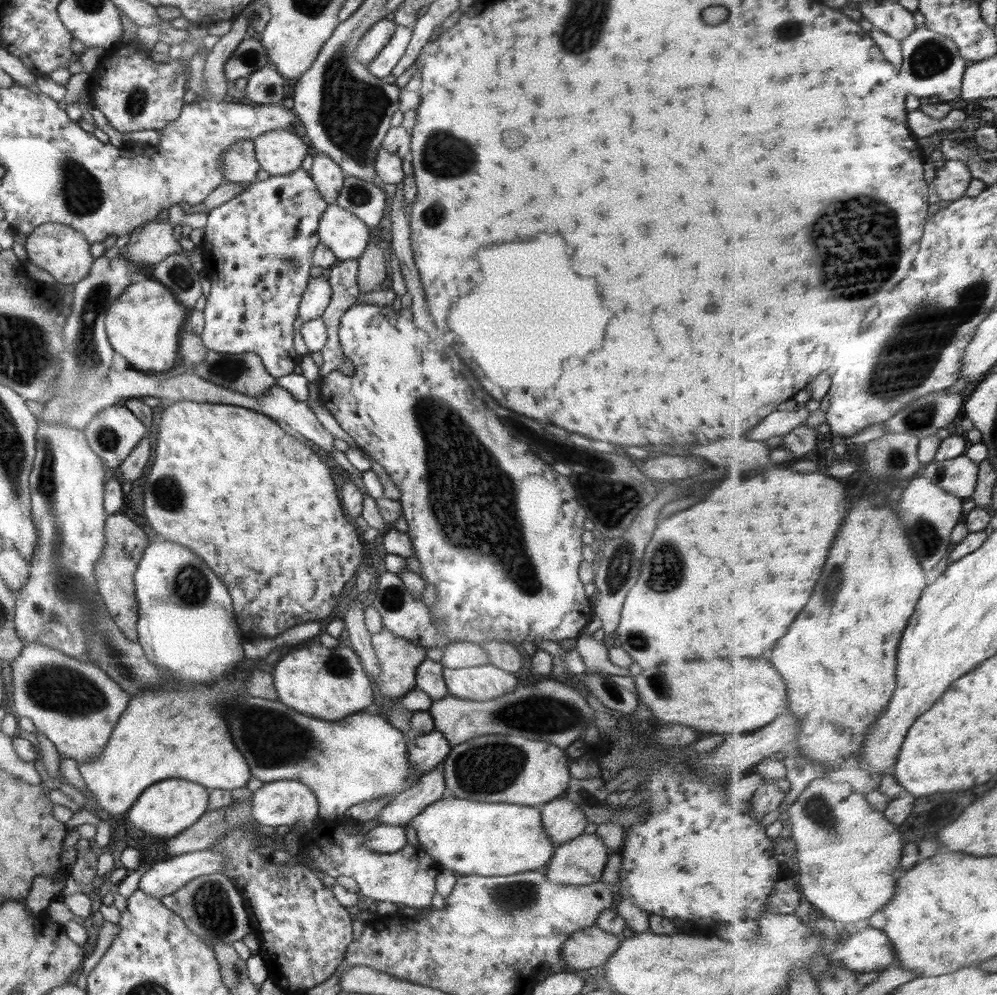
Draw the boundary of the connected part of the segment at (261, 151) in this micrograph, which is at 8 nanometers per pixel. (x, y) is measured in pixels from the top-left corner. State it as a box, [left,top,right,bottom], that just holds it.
[253,130,308,176]

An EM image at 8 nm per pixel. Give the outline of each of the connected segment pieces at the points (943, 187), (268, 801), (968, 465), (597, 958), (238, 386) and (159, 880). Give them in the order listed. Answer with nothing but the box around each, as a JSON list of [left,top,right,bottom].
[[936,160,975,201],[251,780,318,836],[923,454,981,500],[561,925,621,974],[194,349,278,397],[139,850,225,899]]

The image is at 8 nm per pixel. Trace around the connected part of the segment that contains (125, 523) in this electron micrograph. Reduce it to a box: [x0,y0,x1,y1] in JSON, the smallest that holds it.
[94,514,149,640]

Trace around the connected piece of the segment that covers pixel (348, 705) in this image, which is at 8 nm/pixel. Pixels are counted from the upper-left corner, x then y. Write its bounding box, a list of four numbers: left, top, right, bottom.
[270,643,374,722]

